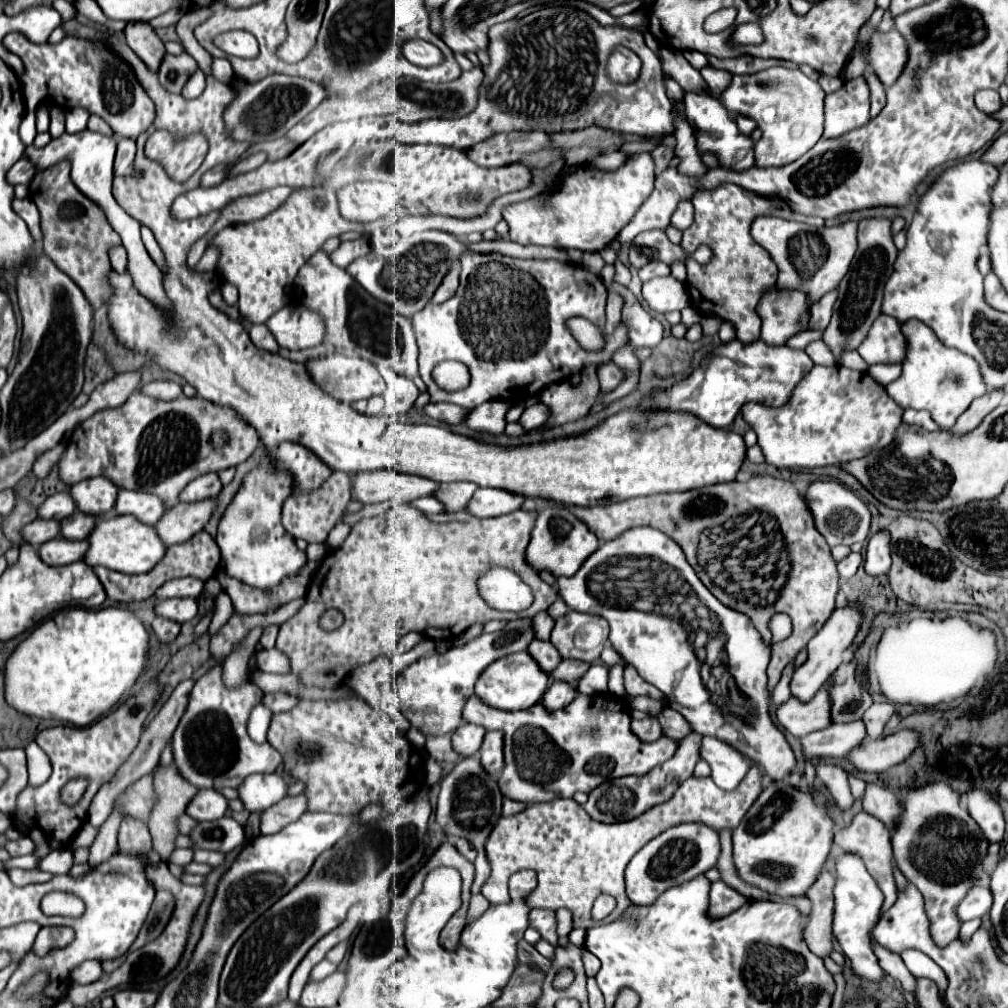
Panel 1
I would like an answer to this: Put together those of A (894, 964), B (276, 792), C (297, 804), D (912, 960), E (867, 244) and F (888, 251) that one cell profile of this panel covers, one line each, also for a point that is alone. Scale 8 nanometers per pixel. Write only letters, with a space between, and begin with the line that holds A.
A
B
C
D
E F

